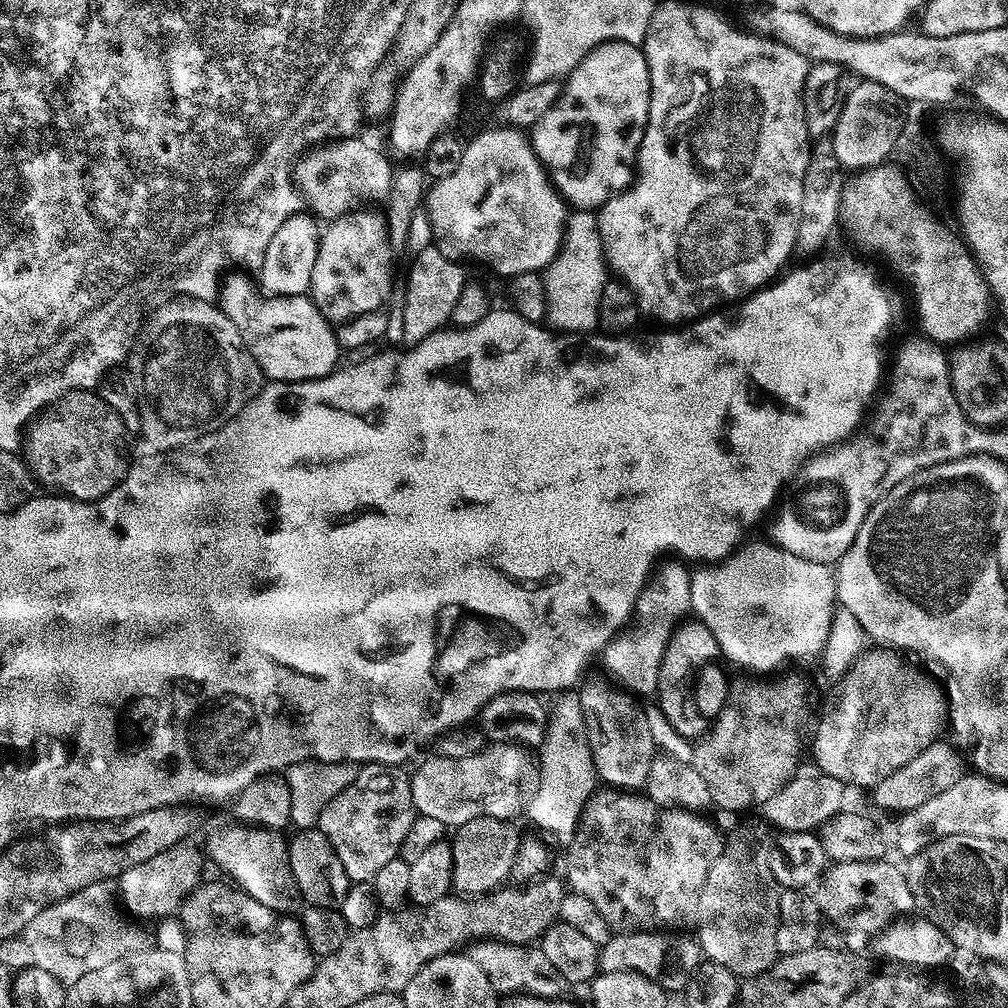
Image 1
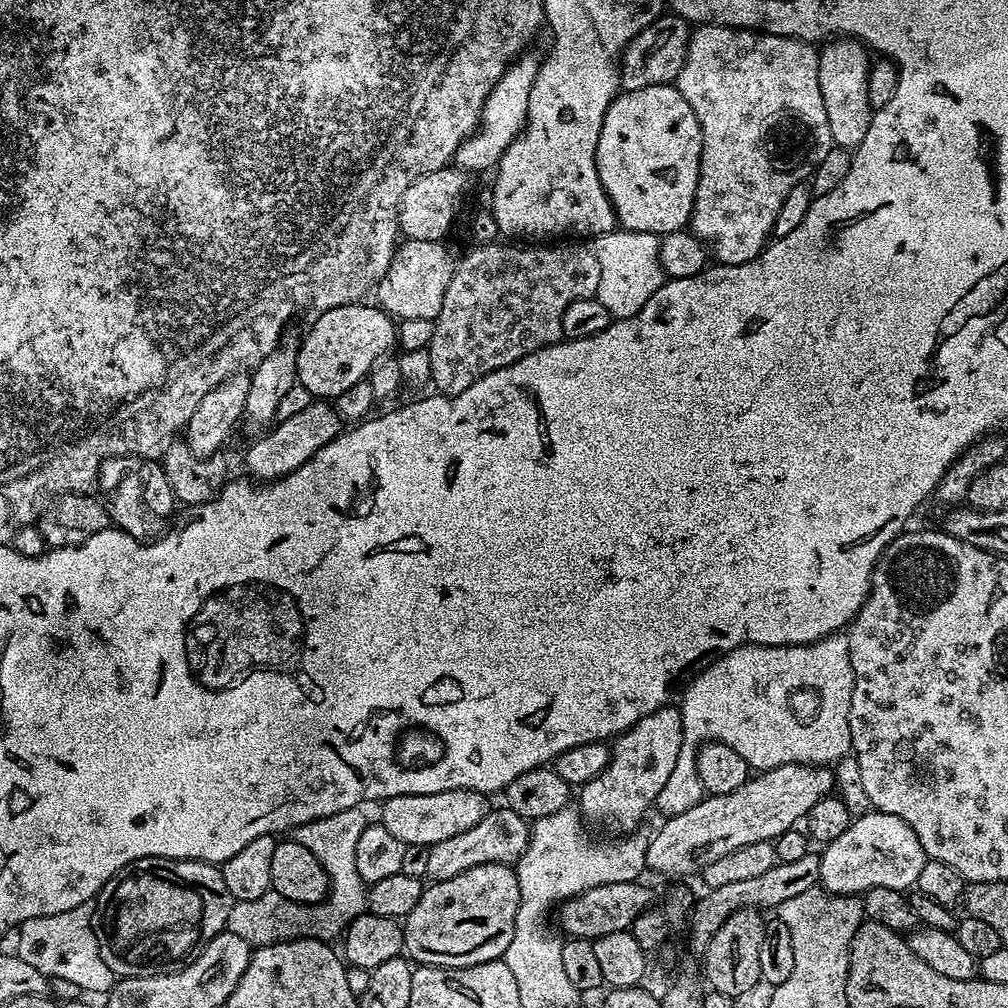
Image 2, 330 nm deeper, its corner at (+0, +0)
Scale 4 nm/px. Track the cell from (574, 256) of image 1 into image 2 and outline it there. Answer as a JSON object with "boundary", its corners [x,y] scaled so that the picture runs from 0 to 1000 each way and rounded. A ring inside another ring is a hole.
{"boundary":[[[608,228],[590,235],[585,245],[593,256],[593,288],[589,296],[610,316],[631,313],[661,277],[655,266],[655,235],[647,230]]]}

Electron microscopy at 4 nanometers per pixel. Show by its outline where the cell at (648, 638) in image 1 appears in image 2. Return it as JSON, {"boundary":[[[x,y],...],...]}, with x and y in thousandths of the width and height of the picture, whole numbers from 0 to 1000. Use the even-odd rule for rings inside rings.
{"boundary":[[[660,700],[649,704],[629,720],[625,720],[605,738],[603,759],[573,786],[574,803],[588,806],[591,810],[600,810],[609,813],[615,820],[628,822],[631,813],[635,813],[650,799],[657,780],[661,780],[673,748],[677,744],[679,721],[674,701]]]}

